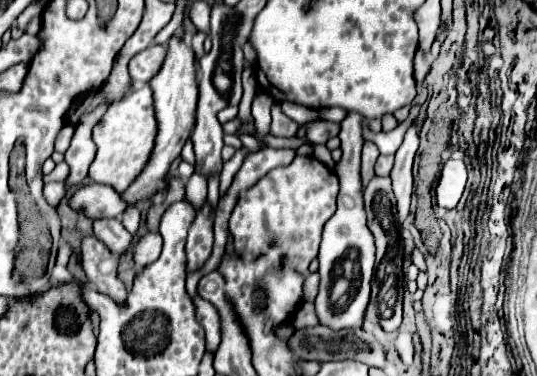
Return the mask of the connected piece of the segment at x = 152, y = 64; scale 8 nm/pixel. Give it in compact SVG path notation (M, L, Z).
M150 45L148 49L140 51L130 61L130 77L136 85L148 83L162 67L168 47L166 45Z

